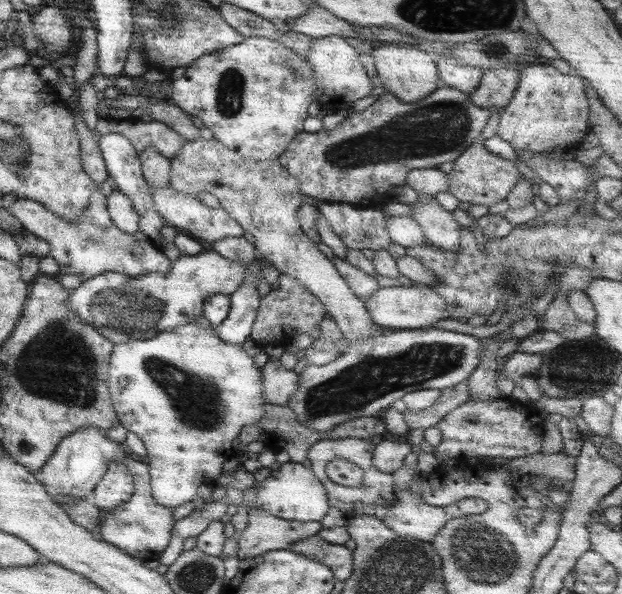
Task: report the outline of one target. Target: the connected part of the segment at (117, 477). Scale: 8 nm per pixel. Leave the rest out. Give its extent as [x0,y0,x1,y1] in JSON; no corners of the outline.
[92,463,134,512]

